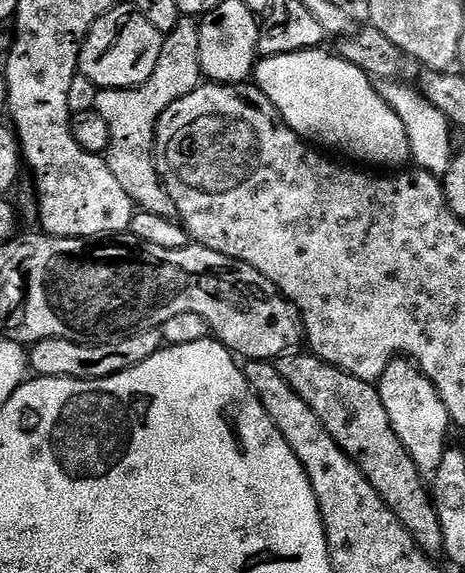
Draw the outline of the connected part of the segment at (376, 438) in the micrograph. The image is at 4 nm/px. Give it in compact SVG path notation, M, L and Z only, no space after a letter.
M289 353L275 360L278 373L314 409L318 421L334 437L334 441L362 469L362 473L374 485L374 489L386 501L386 505L406 525L406 529L416 536L416 542L427 555L439 556L444 550L442 525L436 516L436 505L422 478L418 465L406 453L390 417L386 417L386 405L382 405L379 390L369 380L359 379L318 356L305 353Z

